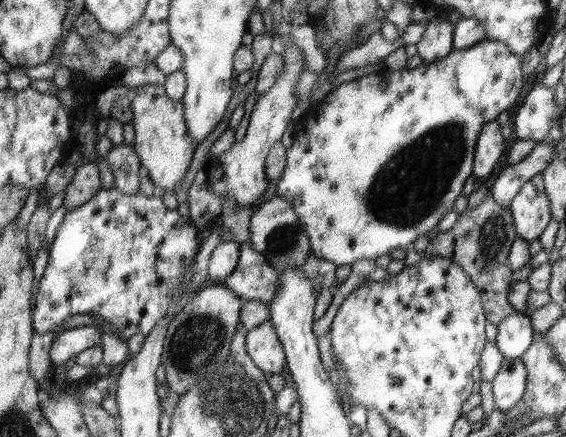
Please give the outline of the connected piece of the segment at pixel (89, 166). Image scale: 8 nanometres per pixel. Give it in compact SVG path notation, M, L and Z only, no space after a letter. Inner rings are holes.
M85 161L76 169L74 178L64 190L64 208L66 211L72 211L88 200L92 200L100 190L102 190L102 183L100 183L100 170L97 163Z

